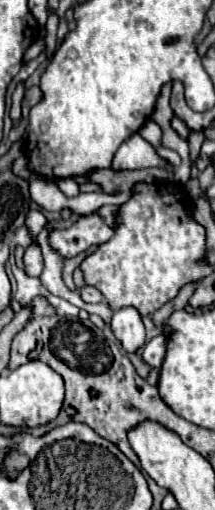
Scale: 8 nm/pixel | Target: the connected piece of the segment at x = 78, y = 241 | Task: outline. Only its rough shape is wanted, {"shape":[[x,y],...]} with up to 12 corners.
{"shape":[[85,215],[71,229],[49,233],[51,247],[75,257],[113,237],[97,215]]}

